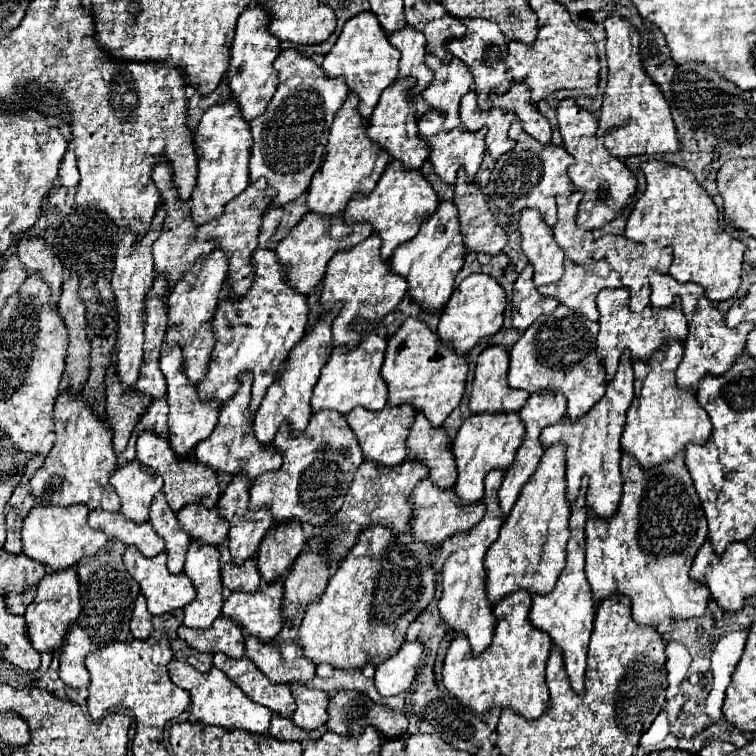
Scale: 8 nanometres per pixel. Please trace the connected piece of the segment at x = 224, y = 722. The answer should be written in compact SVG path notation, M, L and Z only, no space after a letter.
M171 659L167 669L169 669L171 681L191 693L191 719L201 721L205 725L217 725L217 727L225 727L225 729L243 729L243 731L249 731L249 733L265 733L269 729L269 721L271 721L271 715L273 715L271 709L251 701L217 667L211 667L209 673L199 673L189 663L181 663L177 659Z

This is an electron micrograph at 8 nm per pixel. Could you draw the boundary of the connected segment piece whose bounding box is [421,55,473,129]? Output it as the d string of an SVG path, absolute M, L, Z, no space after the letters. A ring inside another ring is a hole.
M427 55L425 63L429 69L433 69L435 77L421 95L433 109L441 109L445 113L445 127L453 129L459 125L459 103L469 91L473 75L457 57L453 57L449 63L443 63L441 59Z

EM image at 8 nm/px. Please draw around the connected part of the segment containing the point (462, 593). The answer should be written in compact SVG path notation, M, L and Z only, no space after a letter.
M489 471L487 479L485 479L485 505L487 505L487 513L483 517L483 521L479 521L475 527L471 527L471 531L467 531L467 535L453 535L451 541L459 547L457 551L453 551L449 555L449 559L445 561L441 575L443 575L443 597L439 601L439 611L441 611L441 619L445 621L445 625L457 633L465 633L469 637L469 643L473 647L473 653L479 655L483 653L483 649L487 649L491 645L493 639L493 631L495 631L495 615L493 615L493 607L491 603L487 603L487 593L485 593L485 579L487 579L487 571L483 565L485 553L491 547L491 543L497 541L499 529L503 525L503 511L499 511L499 499L495 499L497 491L499 491L499 483L503 483L503 475L505 471Z

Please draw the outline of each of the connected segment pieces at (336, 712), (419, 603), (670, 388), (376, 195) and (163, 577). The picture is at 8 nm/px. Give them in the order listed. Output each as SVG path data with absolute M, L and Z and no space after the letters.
M339 691L329 701L329 721L325 729L339 735L359 735L363 727L375 727L383 737L393 739L407 731L407 717L403 711L391 711L373 703L365 693Z
M371 525L361 531L355 547L343 557L337 573L329 579L325 593L305 609L305 619L299 627L303 653L313 663L329 663L337 669L361 669L365 665L381 665L395 655L405 641L407 627L435 597L435 571L431 567L431 547L411 539L411 527L395 535L383 525Z
M671 339L671 343L663 343L663 347L659 347L659 351L655 355L651 355L651 359L647 359L647 363L643 363L643 359L633 363L635 399L627 411L627 425L625 425L625 431L621 437L621 445L623 445L623 451L633 453L635 459L645 469L673 459L689 443L705 443L711 437L711 421L709 421L707 411L703 407L699 407L695 395L687 395L687 391L679 391L679 387L675 387L675 369L677 369L677 363L681 361L681 357L683 357L683 343L679 343L677 339Z
M391 161L381 179L375 185L375 191L371 191L371 195L359 195L359 199L351 199L351 203L345 209L345 221L347 223L363 223L369 221L373 225L373 231L383 239L383 247L381 247L381 257L389 259L393 255L393 251L413 239L421 227L421 223L431 217L435 213L439 205L437 193L433 191L431 183L425 179L425 175L421 171L403 171L403 167L399 167L399 163Z
M127 547L123 561L125 561L131 577L141 585L141 593L147 597L147 607L149 607L151 615L163 615L173 609L181 609L195 599L195 587L193 587L191 579L185 573L173 575L167 571L167 565L165 565L167 553L165 551L155 557L143 557L143 555L139 555L137 547Z

